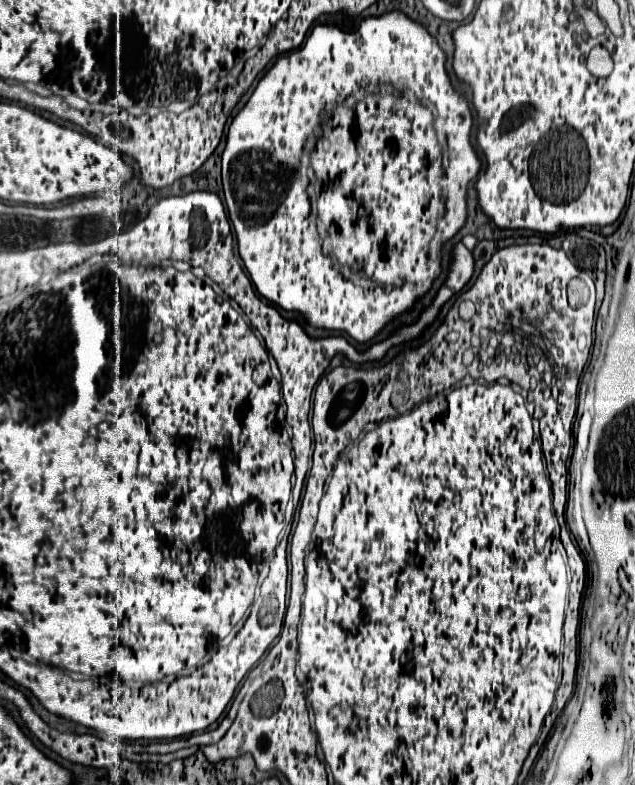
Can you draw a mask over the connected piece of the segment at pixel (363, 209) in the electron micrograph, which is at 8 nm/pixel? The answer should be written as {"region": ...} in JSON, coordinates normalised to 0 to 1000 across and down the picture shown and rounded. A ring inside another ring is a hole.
{"region":[[[613,15],[613,18],[594,20],[594,23],[575,23],[562,36],[556,36],[556,41],[499,41],[499,38],[502,36],[496,36],[487,43],[480,59],[474,59],[471,64],[465,64],[452,71],[436,74],[436,79],[427,84],[427,89],[408,102],[408,107],[405,107],[402,117],[395,120],[392,130],[386,132],[386,138],[367,150],[361,168],[357,168],[357,186],[351,191],[351,245],[354,245],[357,268],[361,268],[361,280],[370,290],[370,298],[373,298],[376,324],[380,324],[383,336],[386,336],[402,367],[408,369],[408,375],[417,377],[420,382],[427,382],[430,387],[443,390],[446,395],[474,397],[483,405],[483,410],[499,418],[543,423],[553,431],[559,431],[562,436],[578,436],[609,410],[616,410],[625,400],[641,395],[644,392],[641,387],[647,387],[657,377],[669,375],[676,369],[682,354],[694,346],[694,311],[704,303],[710,303],[723,293],[723,288],[732,285],[735,234],[751,224],[757,206],[754,206],[748,189],[739,181],[739,168],[742,168],[742,158],[745,158],[739,132],[723,117],[713,115],[710,102],[701,92],[701,69],[688,59],[685,48],[666,33],[660,33],[657,28],[650,28],[647,23],[641,23],[631,15]],[[606,112],[619,112],[619,117],[628,117],[635,122],[625,122],[625,127],[619,127],[619,122],[606,122]],[[641,117],[647,117],[644,122],[657,122],[657,127],[638,127]],[[685,158],[691,161],[688,163],[691,178],[685,173]],[[490,173],[502,176],[502,181],[499,181],[496,191],[490,196],[483,196],[480,183]],[[512,209],[515,209],[518,252],[512,255],[509,270],[521,268],[524,283],[518,288],[524,288],[521,293],[534,301],[534,318],[537,318],[537,321],[531,318],[534,331],[537,331],[537,336],[569,334],[575,349],[584,357],[591,357],[591,364],[569,364],[569,362],[559,362],[556,357],[546,357],[524,339],[524,329],[509,321],[509,303],[499,293],[499,285],[487,283],[490,255],[483,247],[483,237],[490,232],[490,214],[496,217],[496,224],[499,224],[499,211],[512,211]]]}

